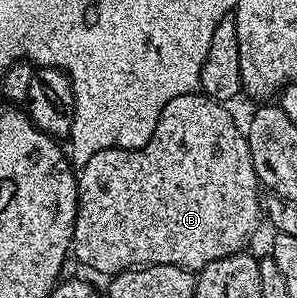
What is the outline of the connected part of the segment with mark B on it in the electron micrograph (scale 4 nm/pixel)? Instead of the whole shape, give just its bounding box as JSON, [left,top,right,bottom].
[72,91,264,274]

